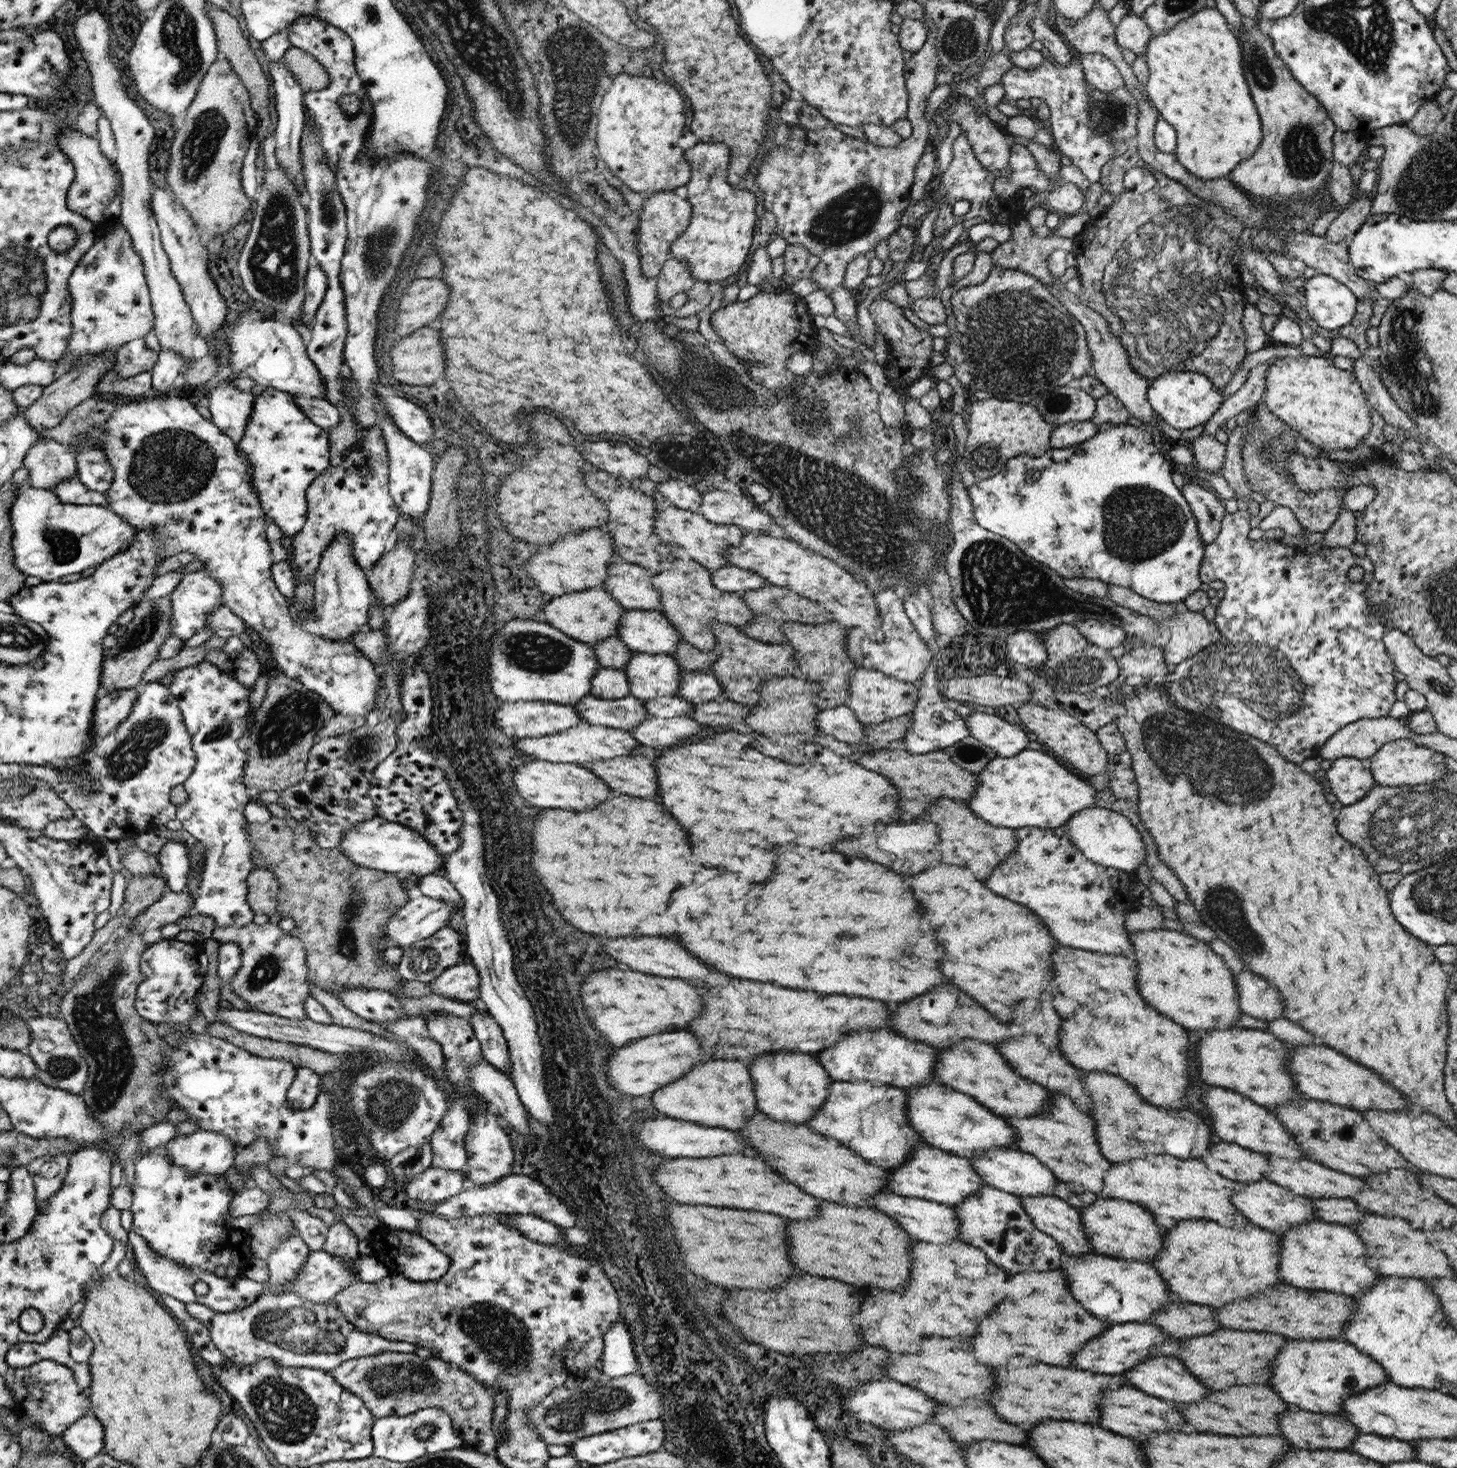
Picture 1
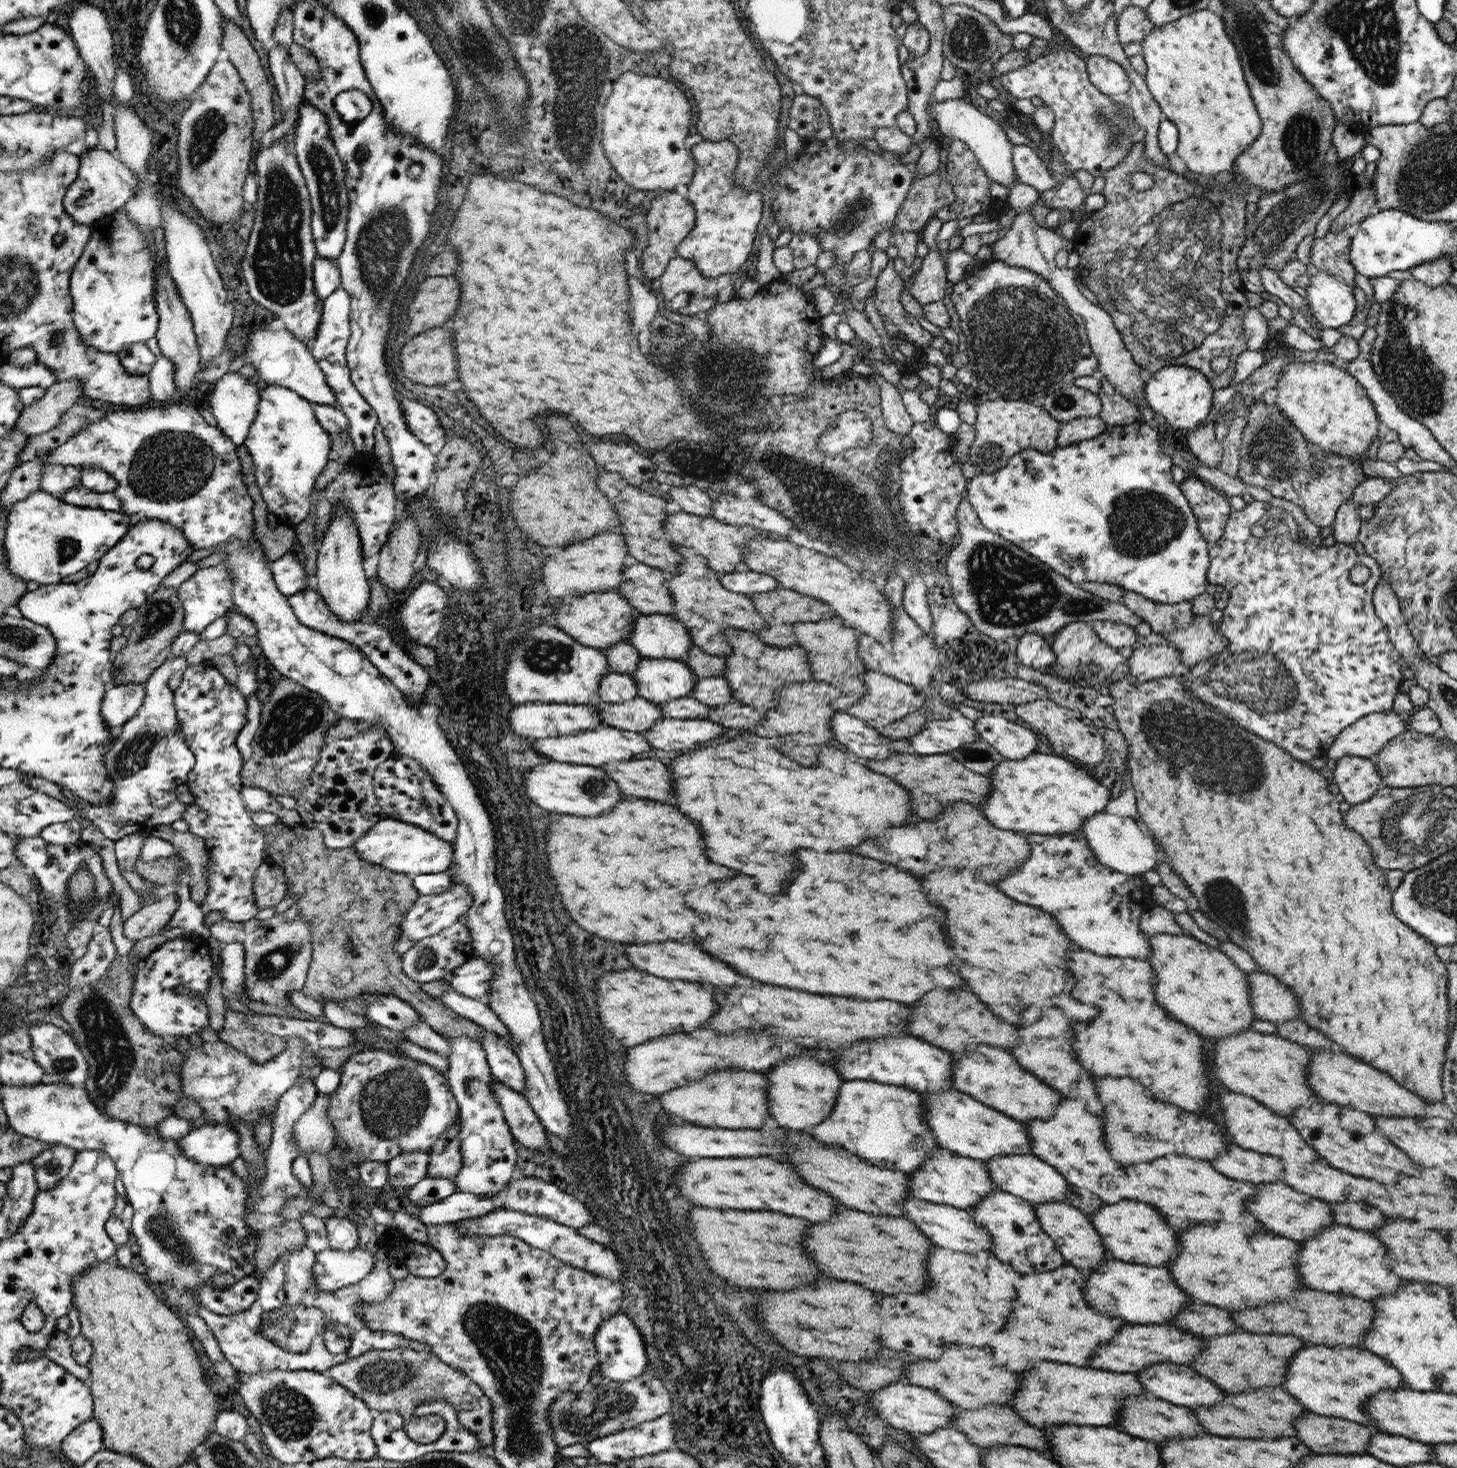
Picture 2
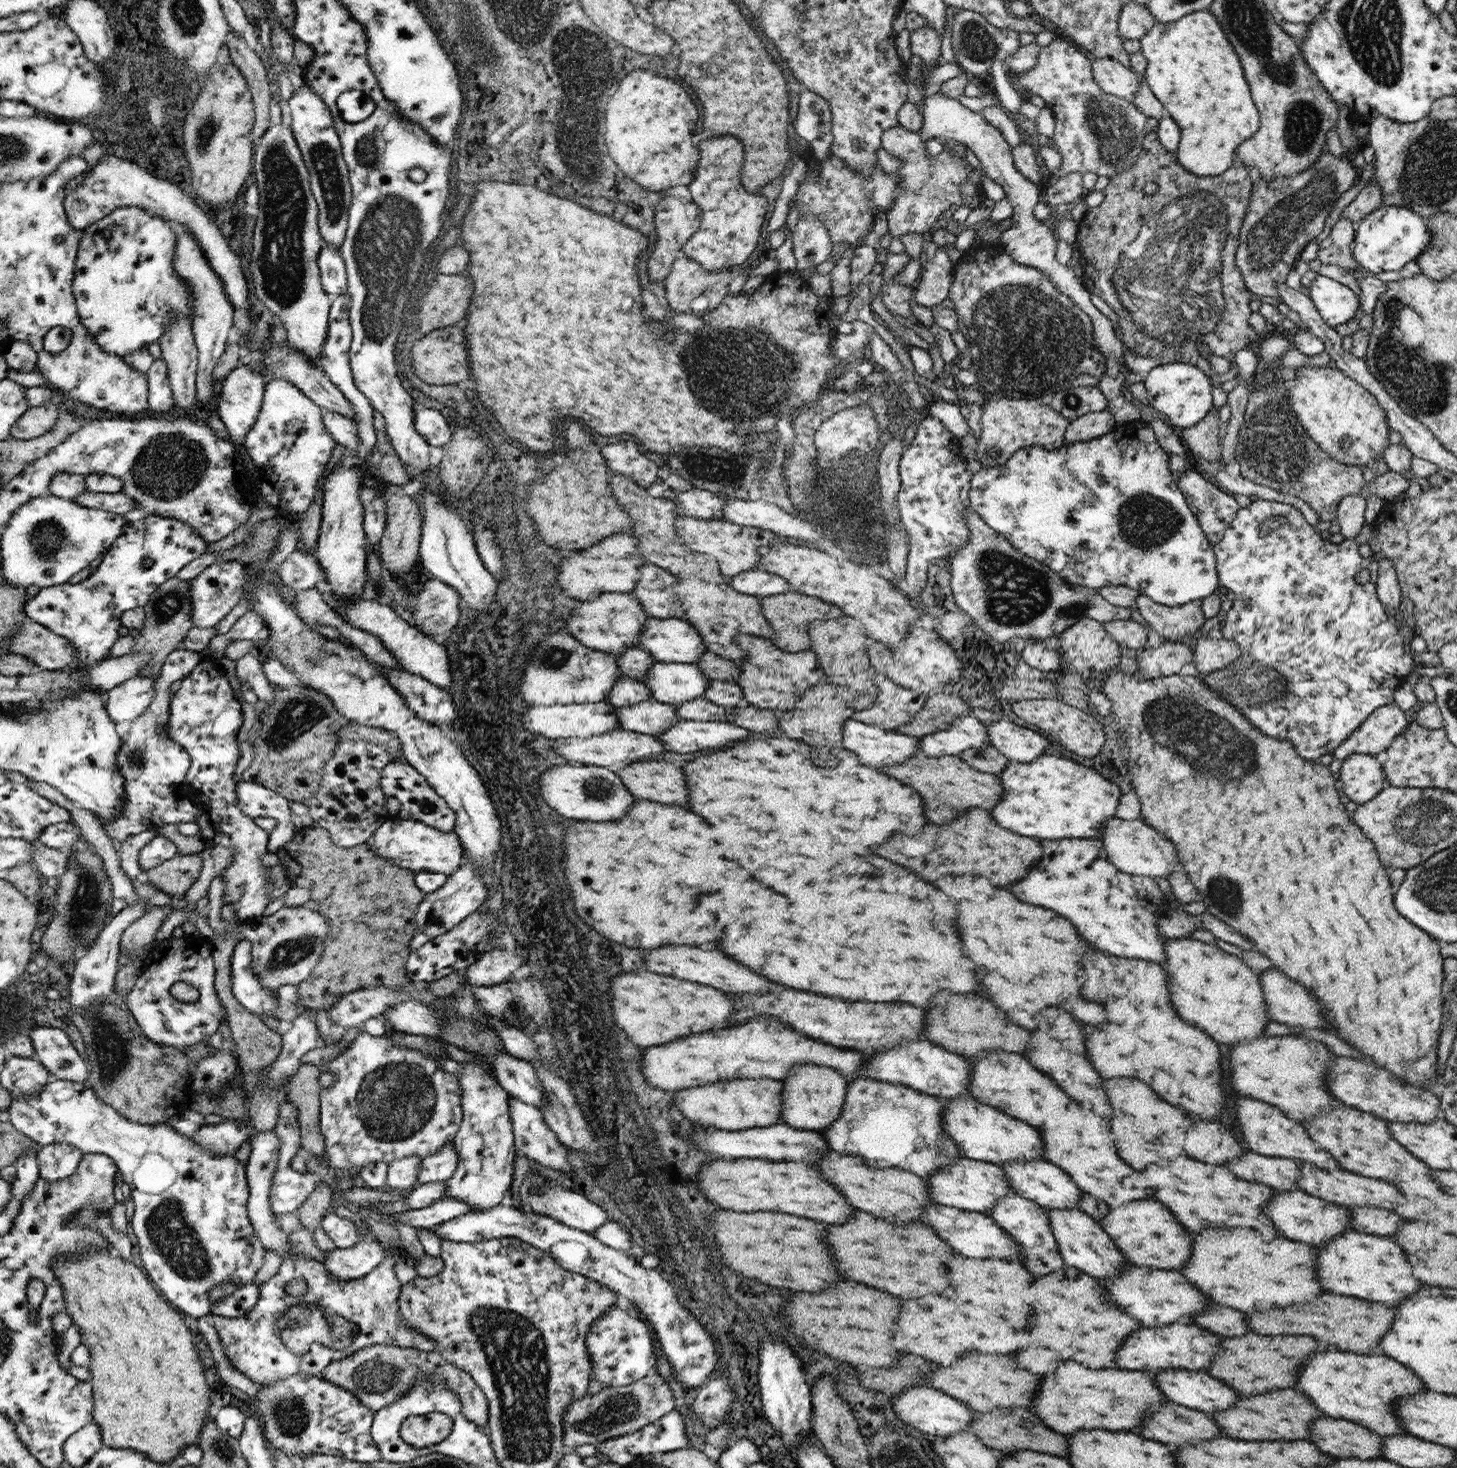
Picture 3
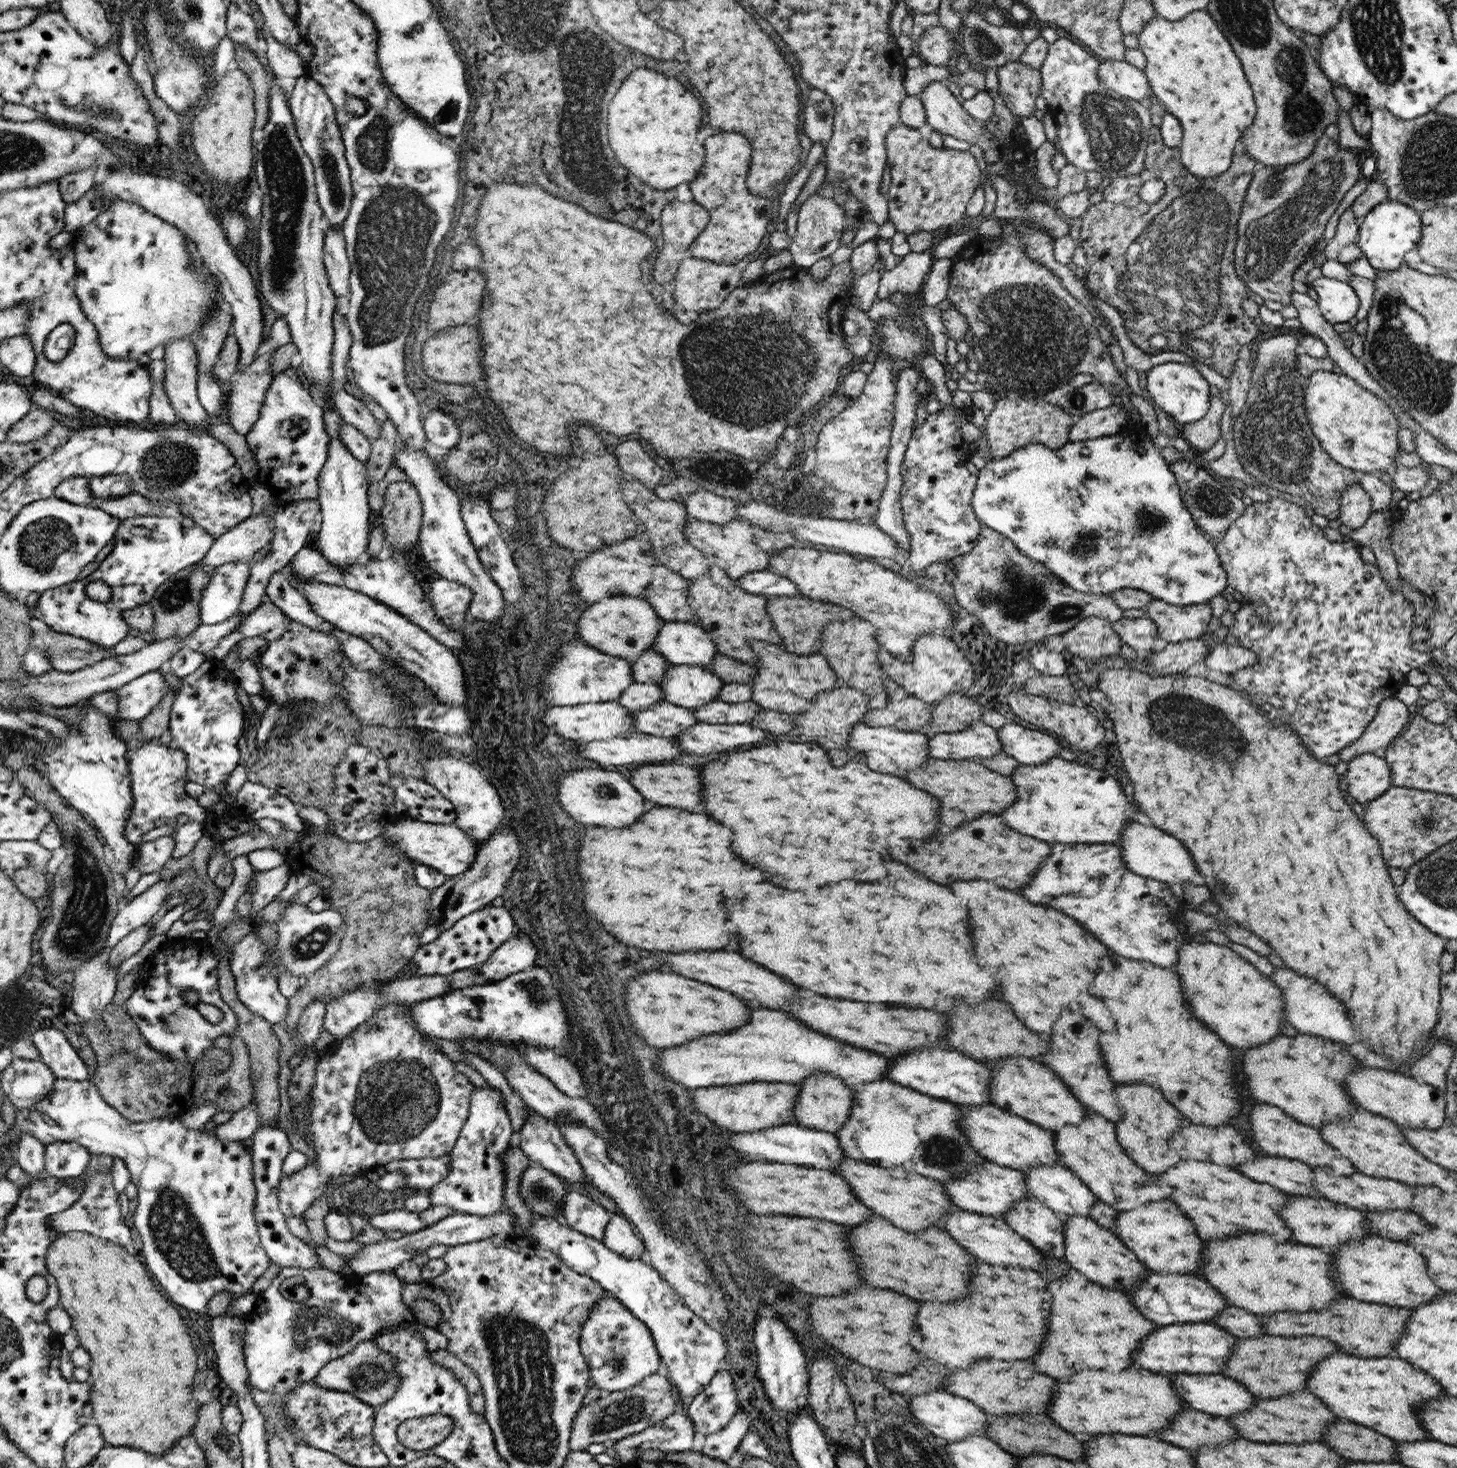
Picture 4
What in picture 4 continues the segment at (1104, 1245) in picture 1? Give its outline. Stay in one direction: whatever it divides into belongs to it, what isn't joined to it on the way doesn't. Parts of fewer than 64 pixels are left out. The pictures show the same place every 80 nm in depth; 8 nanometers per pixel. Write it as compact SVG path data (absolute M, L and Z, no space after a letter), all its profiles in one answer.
M1170 1200L1119 1212L1112 1231L1153 1272L1198 1276L1203 1266L1204 1242L1196 1234L1194 1224Z

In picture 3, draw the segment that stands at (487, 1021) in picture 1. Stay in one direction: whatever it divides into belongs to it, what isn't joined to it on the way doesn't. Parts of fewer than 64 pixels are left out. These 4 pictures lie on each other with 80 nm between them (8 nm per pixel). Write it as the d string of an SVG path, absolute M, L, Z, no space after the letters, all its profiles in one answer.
M499 1052L493 1056L492 1074L509 1096L539 1109L546 1103L542 1081L528 1062L508 1052Z

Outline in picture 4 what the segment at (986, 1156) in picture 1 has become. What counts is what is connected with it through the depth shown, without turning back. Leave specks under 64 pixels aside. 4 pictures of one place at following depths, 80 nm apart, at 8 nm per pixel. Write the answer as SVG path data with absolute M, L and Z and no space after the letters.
M1062 1164L1052 1166L1035 1166L1029 1170L1022 1170L1025 1174L1026 1188L1028 1188L1028 1197L1031 1200L1040 1202L1051 1208L1055 1213L1060 1212L1068 1216L1090 1216L1091 1208L1096 1203L1096 1196L1088 1190L1088 1185L1076 1176L1069 1168Z

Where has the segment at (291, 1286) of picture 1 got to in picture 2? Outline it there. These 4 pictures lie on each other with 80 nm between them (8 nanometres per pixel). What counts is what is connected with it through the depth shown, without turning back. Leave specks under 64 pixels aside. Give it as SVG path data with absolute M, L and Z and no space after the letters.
M356 1247L351 1251L326 1249L315 1253L315 1278L319 1291L332 1292L360 1282L375 1267L377 1256Z

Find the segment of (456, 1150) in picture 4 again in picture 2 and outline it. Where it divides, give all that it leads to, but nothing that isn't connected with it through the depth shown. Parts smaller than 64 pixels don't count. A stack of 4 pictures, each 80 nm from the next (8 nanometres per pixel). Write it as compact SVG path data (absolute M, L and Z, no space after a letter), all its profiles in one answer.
M466 1035L445 1039L449 1042L451 1051L450 1055L446 1055L448 1071L444 1075L448 1077L448 1084L451 1084L452 1092L458 1101L459 1119L462 1122L458 1134L462 1168L453 1180L458 1192L492 1197L493 1194L504 1190L512 1180L512 1172L517 1168L517 1144L504 1120L503 1108L490 1090L491 1072L482 1043Z

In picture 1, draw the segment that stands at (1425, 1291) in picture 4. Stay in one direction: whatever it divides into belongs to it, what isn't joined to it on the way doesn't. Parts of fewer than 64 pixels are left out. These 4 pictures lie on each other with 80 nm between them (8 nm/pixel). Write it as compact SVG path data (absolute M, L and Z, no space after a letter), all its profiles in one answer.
M1315 1219L1278 1233L1278 1239L1281 1240L1282 1254L1279 1271L1287 1285L1356 1296L1378 1284L1378 1278L1382 1278L1374 1268L1366 1266L1369 1248L1354 1234L1351 1226Z

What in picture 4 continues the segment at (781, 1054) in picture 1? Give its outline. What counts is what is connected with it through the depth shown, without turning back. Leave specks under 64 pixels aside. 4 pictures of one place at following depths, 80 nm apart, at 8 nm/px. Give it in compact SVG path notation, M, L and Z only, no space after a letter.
M816 1072L798 1085L794 1124L828 1133L840 1133L853 1110L852 1091L840 1078Z

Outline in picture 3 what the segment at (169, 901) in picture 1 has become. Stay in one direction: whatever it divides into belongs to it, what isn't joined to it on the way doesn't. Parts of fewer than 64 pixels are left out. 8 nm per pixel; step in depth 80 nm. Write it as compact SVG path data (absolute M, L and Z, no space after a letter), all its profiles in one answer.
M173 904L164 907L151 906L136 922L133 922L121 936L118 953L130 954L140 947L155 941L156 932L162 926L167 914L172 912Z

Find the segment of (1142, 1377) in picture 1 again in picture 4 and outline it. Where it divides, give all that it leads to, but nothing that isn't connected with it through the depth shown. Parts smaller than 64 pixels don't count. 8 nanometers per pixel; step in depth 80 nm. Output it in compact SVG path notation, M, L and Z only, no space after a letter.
M1177 1373L1170 1375L1173 1380L1173 1386L1180 1392L1180 1396L1186 1400L1186 1404L1190 1408L1208 1412L1208 1414L1216 1414L1216 1416L1236 1416L1244 1410L1250 1410L1257 1402L1257 1398L1240 1382L1218 1374L1190 1374Z

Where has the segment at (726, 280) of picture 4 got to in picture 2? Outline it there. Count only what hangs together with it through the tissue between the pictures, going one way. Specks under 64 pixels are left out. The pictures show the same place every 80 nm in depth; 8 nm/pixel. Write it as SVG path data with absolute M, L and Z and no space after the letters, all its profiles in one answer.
M676 256L668 263L667 270L659 279L661 285L658 294L665 300L664 309L672 310L670 302L680 292L689 294L689 303L677 311L672 310L674 313L678 312L686 316L696 315L699 312L708 312L717 304L718 279L702 276L691 260Z

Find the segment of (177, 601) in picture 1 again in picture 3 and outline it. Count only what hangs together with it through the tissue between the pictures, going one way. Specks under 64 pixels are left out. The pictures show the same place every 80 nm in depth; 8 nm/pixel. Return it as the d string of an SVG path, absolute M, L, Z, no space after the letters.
M218 561L200 572L200 575L190 582L194 626L198 628L217 626L239 604L244 574L244 564L237 561Z

